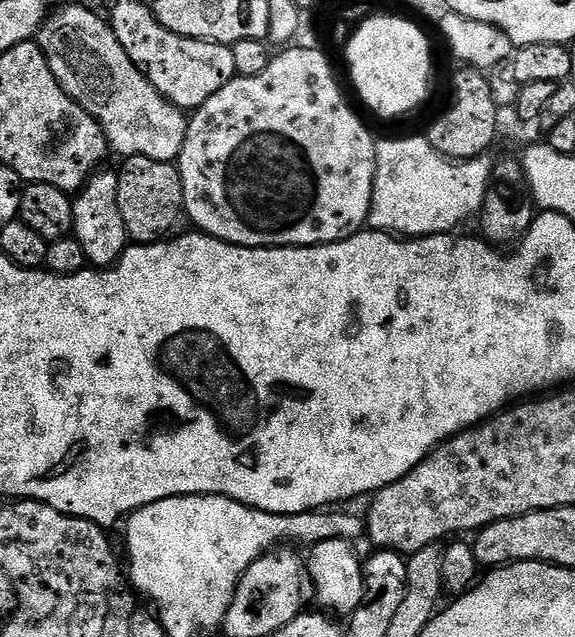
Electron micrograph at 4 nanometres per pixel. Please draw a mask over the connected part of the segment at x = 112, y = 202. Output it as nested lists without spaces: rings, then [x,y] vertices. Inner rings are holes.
[[[101,169],[88,178],[88,182],[75,192],[72,199],[74,238],[82,245],[89,264],[103,269],[118,262],[130,245],[126,225],[122,225],[122,213],[118,213],[118,174],[115,170]]]

